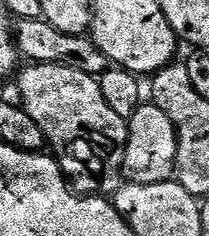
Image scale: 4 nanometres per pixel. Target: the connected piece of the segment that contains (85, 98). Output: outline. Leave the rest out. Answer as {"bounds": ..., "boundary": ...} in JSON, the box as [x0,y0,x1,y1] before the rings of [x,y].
{"bounds":[17,63,127,197],"boundary":[[[34,63],[28,64],[26,68],[17,77],[21,87],[23,110],[29,115],[29,119],[33,119],[33,123],[37,123],[37,127],[41,127],[43,140],[49,149],[51,145],[50,152],[59,162],[59,168],[62,169],[63,176],[67,178],[71,188],[76,193],[89,197],[114,195],[125,181],[123,164],[127,146],[127,121],[121,115],[117,115],[117,111],[110,109],[109,103],[105,103],[105,95],[101,95],[98,80],[85,75],[85,71],[73,71],[73,67]]]}

